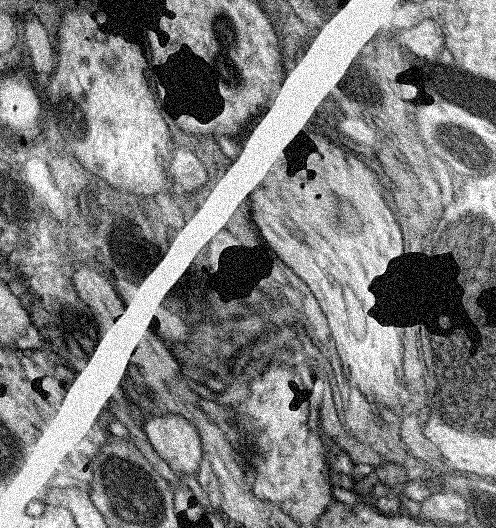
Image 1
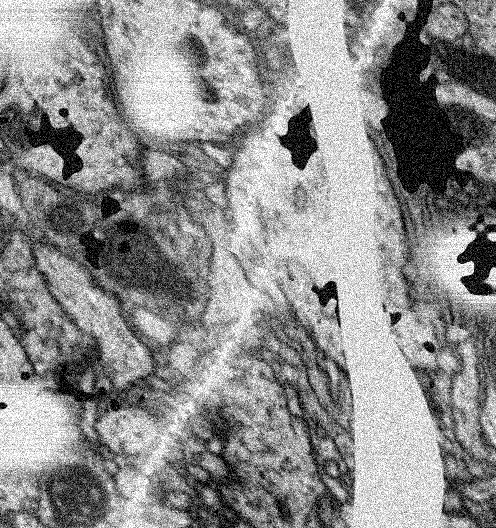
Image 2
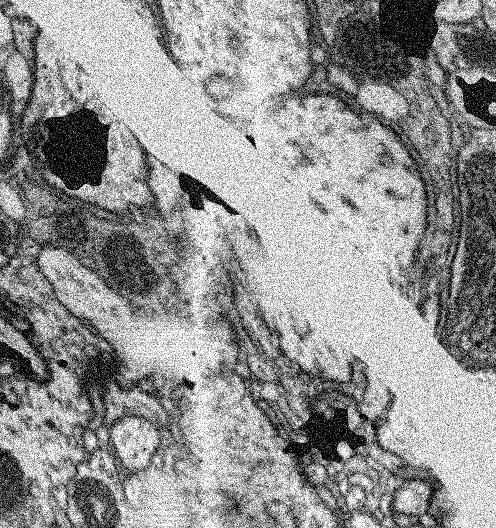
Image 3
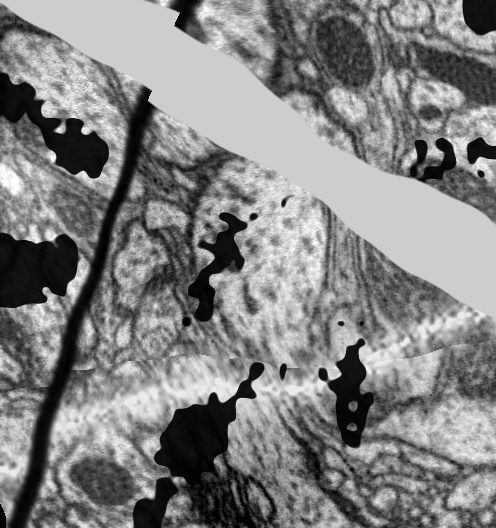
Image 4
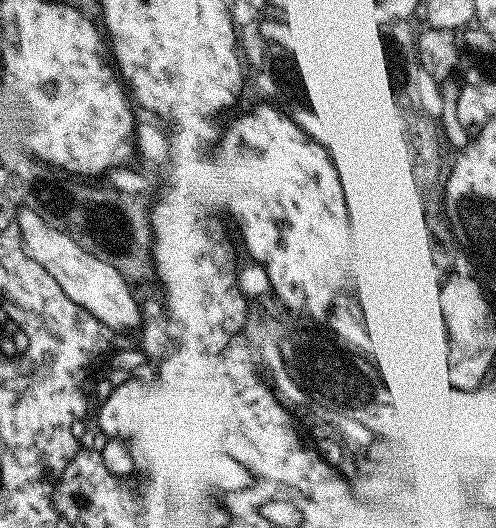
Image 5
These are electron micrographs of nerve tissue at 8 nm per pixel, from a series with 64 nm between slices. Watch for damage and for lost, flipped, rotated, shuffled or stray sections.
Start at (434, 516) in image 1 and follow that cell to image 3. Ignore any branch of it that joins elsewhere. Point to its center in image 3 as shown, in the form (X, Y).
(415, 498)

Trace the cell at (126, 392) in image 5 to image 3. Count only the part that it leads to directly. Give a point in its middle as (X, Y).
(136, 442)

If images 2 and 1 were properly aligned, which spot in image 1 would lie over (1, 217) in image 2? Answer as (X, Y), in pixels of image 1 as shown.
(32, 198)

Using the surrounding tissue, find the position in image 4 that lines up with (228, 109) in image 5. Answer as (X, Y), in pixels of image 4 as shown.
(203, 150)

